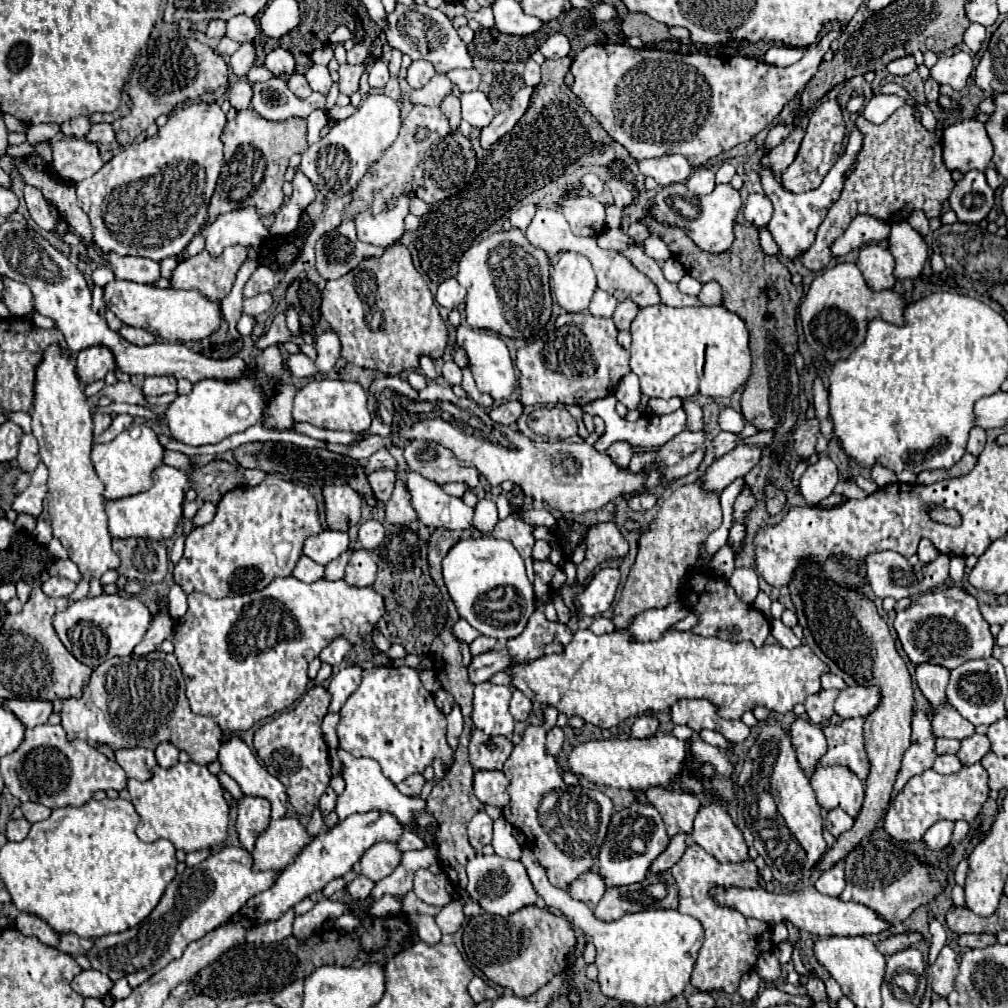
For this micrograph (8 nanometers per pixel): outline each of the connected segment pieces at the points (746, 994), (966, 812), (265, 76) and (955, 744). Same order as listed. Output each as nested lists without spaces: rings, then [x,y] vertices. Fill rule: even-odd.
[[[752,970],[752,972],[744,974],[744,978],[742,978],[742,982],[740,982],[740,988],[738,988],[738,994],[742,996],[742,1000],[744,1000],[746,1004],[750,1004],[750,1002],[756,1000],[758,988],[760,988],[760,976]]]
[[[980,762],[964,766],[960,772],[948,776],[938,774],[936,770],[924,770],[922,774],[910,778],[906,786],[898,792],[894,806],[890,806],[884,816],[884,828],[890,836],[898,840],[908,842],[920,840],[924,832],[938,820],[946,818],[954,822],[956,820],[972,822],[986,800],[988,800],[988,774]]]
[[[252,66],[252,70],[248,72],[248,80],[254,84],[254,82],[266,82],[266,80],[270,80],[274,74],[268,70],[268,68],[264,68],[264,66]]]
[[[938,738],[936,740],[936,752],[938,754],[956,754],[960,750],[960,740],[950,738]]]

